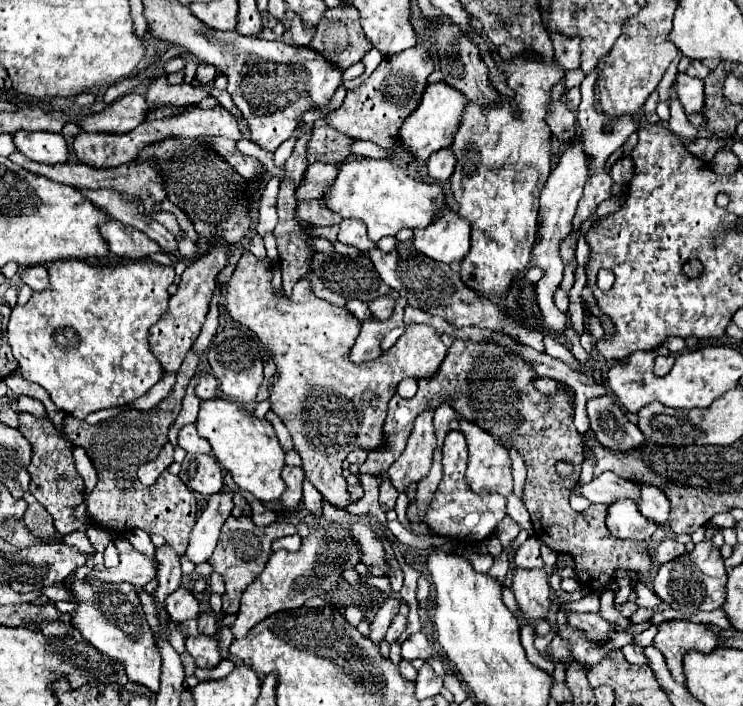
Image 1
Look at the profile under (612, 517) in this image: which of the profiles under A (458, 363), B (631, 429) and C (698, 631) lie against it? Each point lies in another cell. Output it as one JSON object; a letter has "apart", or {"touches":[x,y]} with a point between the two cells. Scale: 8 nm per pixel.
{"A":{"touches":[617,536]},"B":"apart","C":"apart"}

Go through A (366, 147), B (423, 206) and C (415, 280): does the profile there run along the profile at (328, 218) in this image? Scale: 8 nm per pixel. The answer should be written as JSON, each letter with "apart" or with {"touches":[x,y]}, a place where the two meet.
{"A":"apart","B":{"touches":[331,209]},"C":"apart"}

